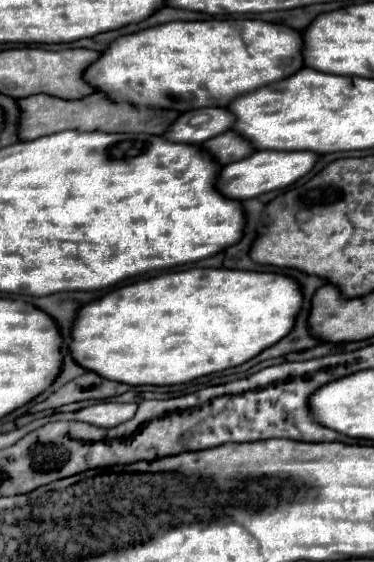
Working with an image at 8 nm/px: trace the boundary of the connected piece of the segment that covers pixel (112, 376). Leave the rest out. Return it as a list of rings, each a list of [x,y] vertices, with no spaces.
[[[190,268],[166,272],[156,278],[128,284],[80,308],[72,330],[74,360],[102,378],[130,386],[170,386],[192,382],[200,376],[240,366],[262,350],[274,346],[294,328],[302,310],[302,286],[296,278],[280,272]]]

